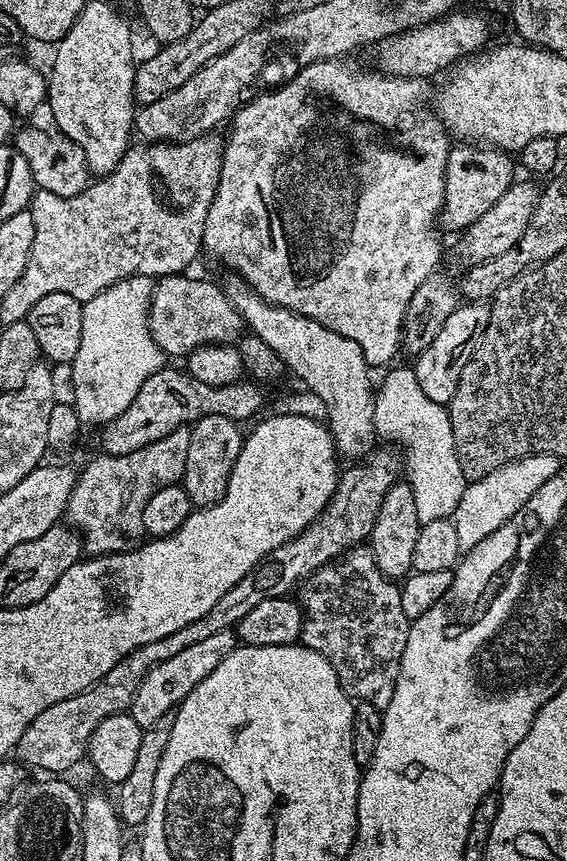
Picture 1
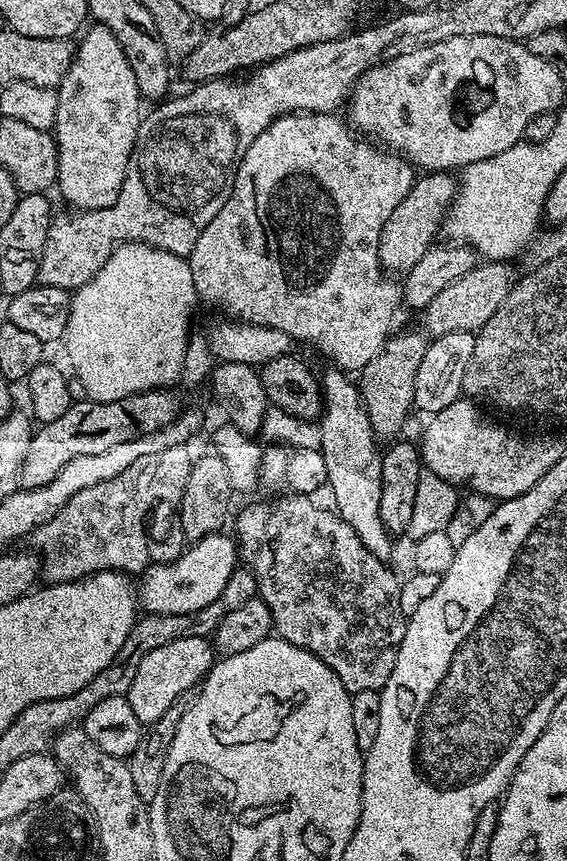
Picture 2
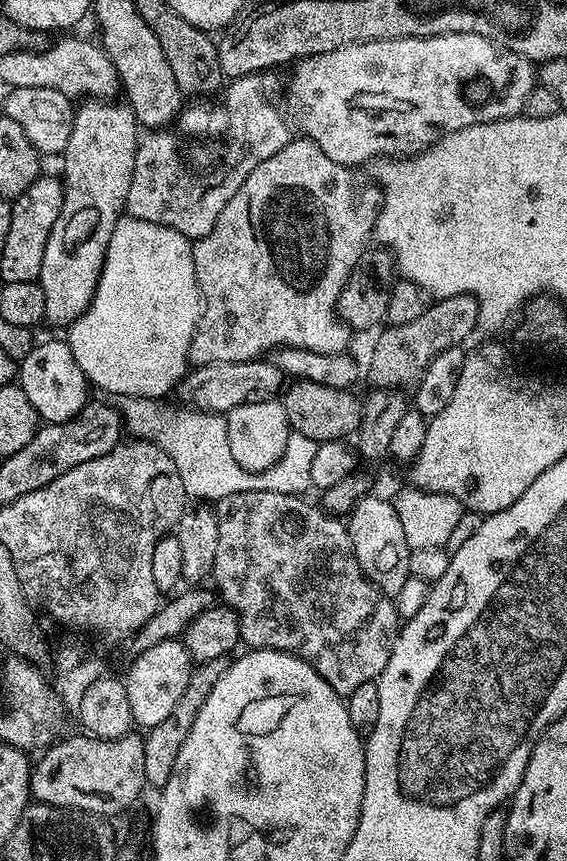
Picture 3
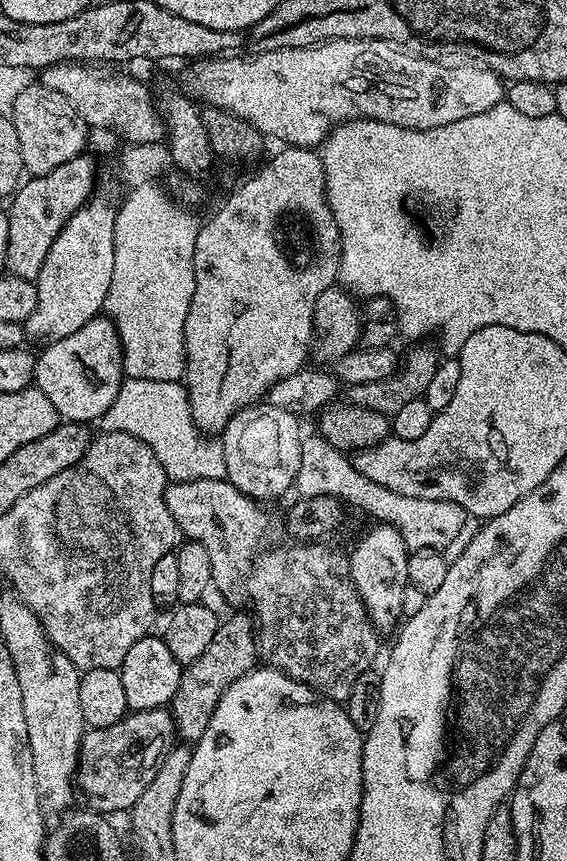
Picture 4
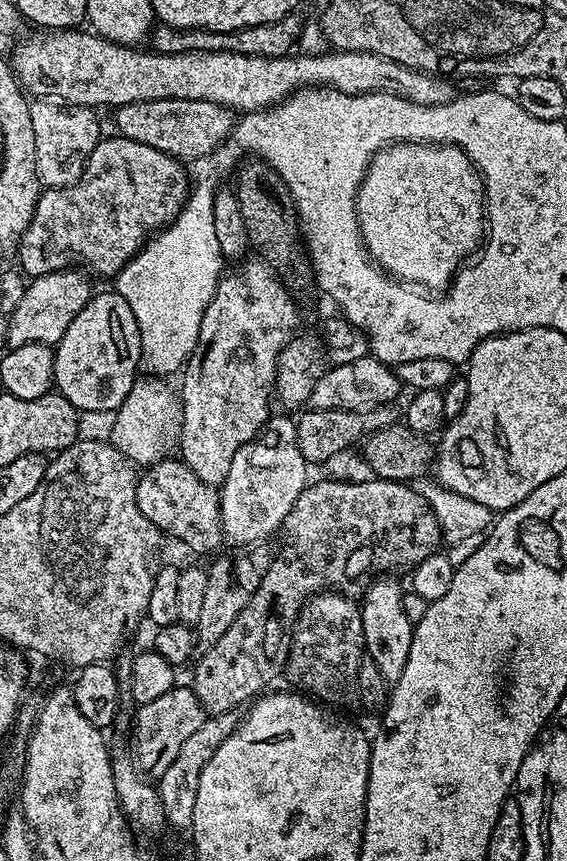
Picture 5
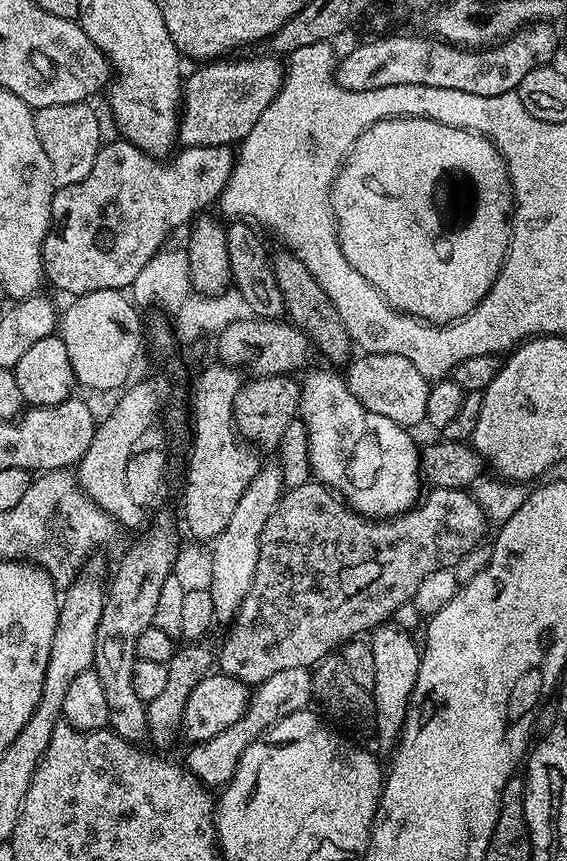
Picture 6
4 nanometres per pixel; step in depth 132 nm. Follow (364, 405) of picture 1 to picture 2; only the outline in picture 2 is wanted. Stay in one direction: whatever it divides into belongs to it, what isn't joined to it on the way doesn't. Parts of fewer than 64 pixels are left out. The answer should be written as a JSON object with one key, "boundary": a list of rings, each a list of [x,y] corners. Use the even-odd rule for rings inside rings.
{"boundary":[[[343,370],[331,371],[322,376],[325,409],[318,421],[318,452],[326,462],[326,488],[336,499],[335,511],[358,534],[360,544],[379,560],[387,561],[394,536],[386,530],[380,513],[382,452],[376,449],[378,437],[371,428],[357,381]]]}

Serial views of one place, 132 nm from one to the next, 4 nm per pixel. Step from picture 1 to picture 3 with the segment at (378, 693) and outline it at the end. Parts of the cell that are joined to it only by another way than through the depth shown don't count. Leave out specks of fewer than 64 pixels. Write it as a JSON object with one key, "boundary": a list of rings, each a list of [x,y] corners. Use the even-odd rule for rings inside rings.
{"boundary":[[[243,492],[230,494],[215,501],[214,511],[218,518],[218,555],[214,558],[212,576],[216,580],[215,591],[220,591],[219,599],[233,608],[240,619],[240,639],[249,649],[269,648],[279,652],[289,652],[292,656],[302,658],[333,688],[340,697],[347,698],[362,686],[362,682],[376,680],[386,670],[386,662],[390,662],[390,654],[394,650],[394,642],[400,635],[402,621],[396,613],[393,597],[384,595],[376,585],[368,581],[364,571],[358,566],[356,555],[352,549],[352,540],[343,519],[324,511],[323,507],[307,504],[303,495],[270,494],[269,492]]]}

